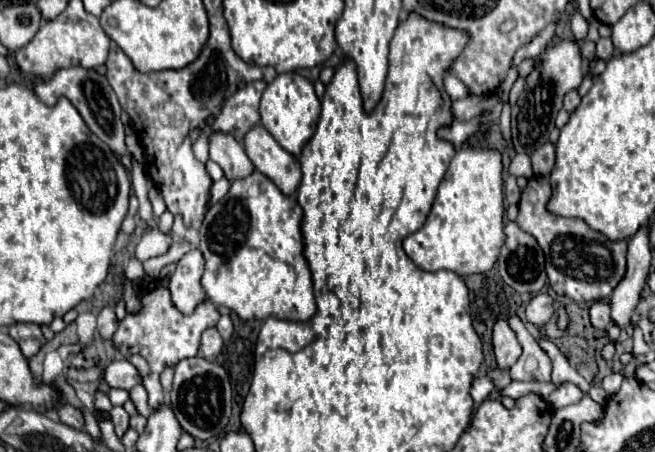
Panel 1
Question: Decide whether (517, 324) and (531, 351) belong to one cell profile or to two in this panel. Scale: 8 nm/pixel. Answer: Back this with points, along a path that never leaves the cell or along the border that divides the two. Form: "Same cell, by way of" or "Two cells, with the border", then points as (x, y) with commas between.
Same cell, by way of (524, 338)

